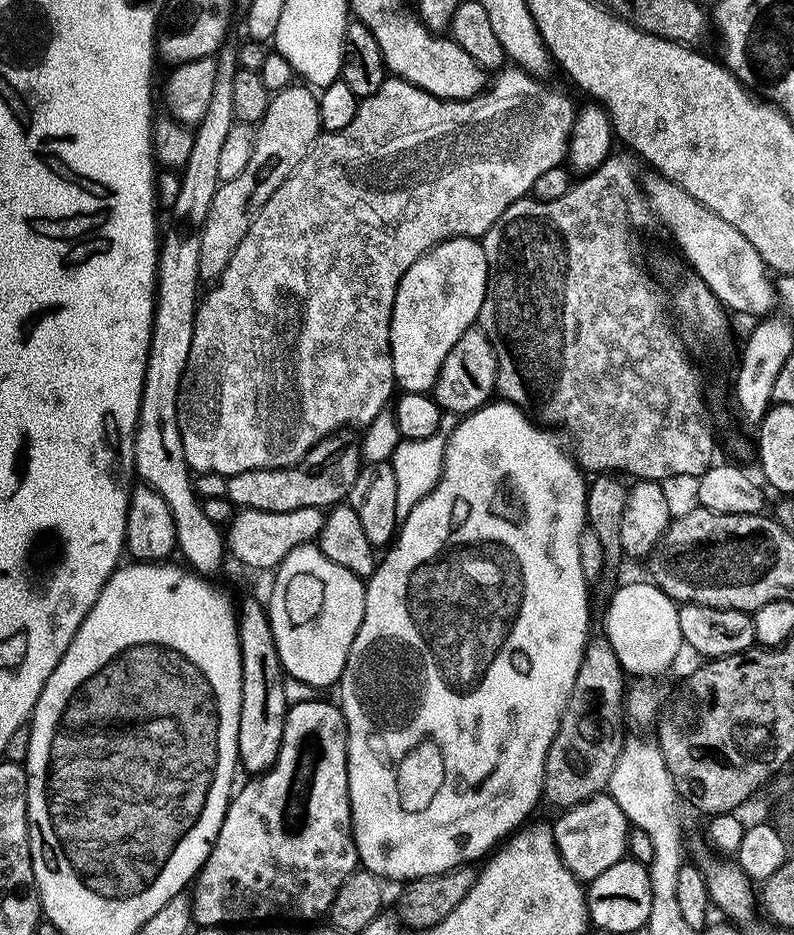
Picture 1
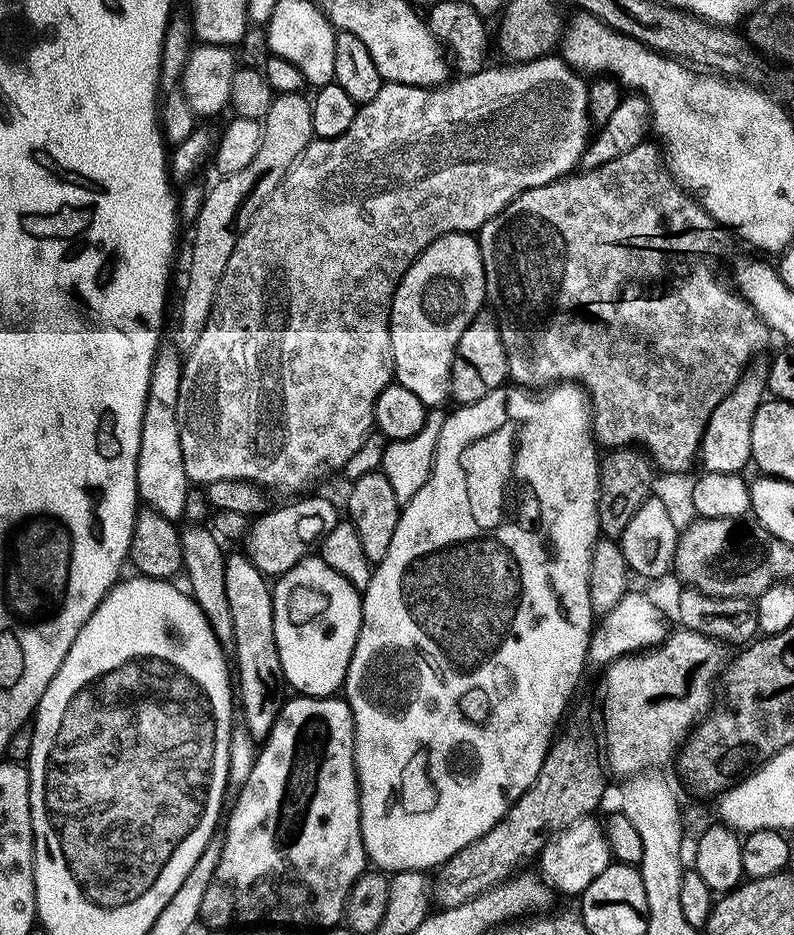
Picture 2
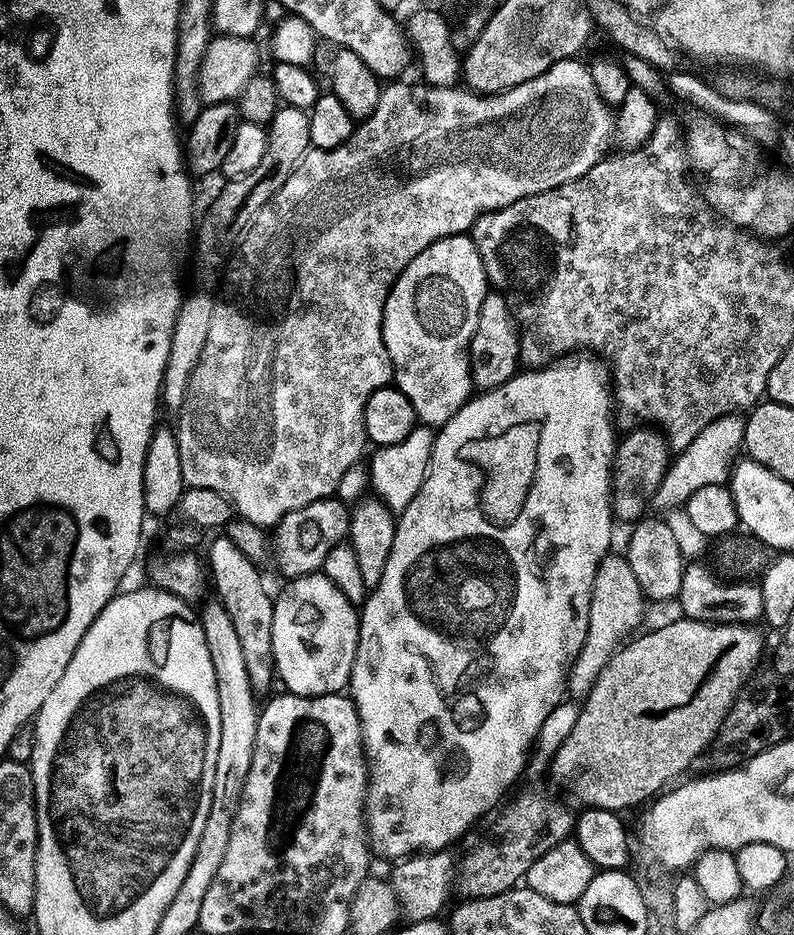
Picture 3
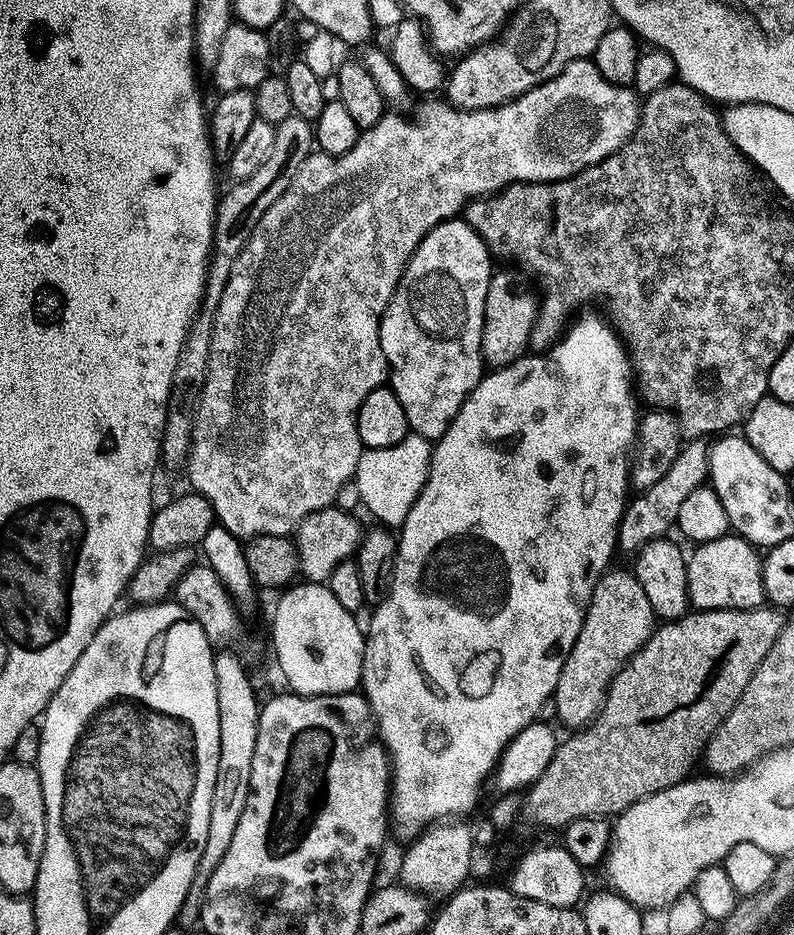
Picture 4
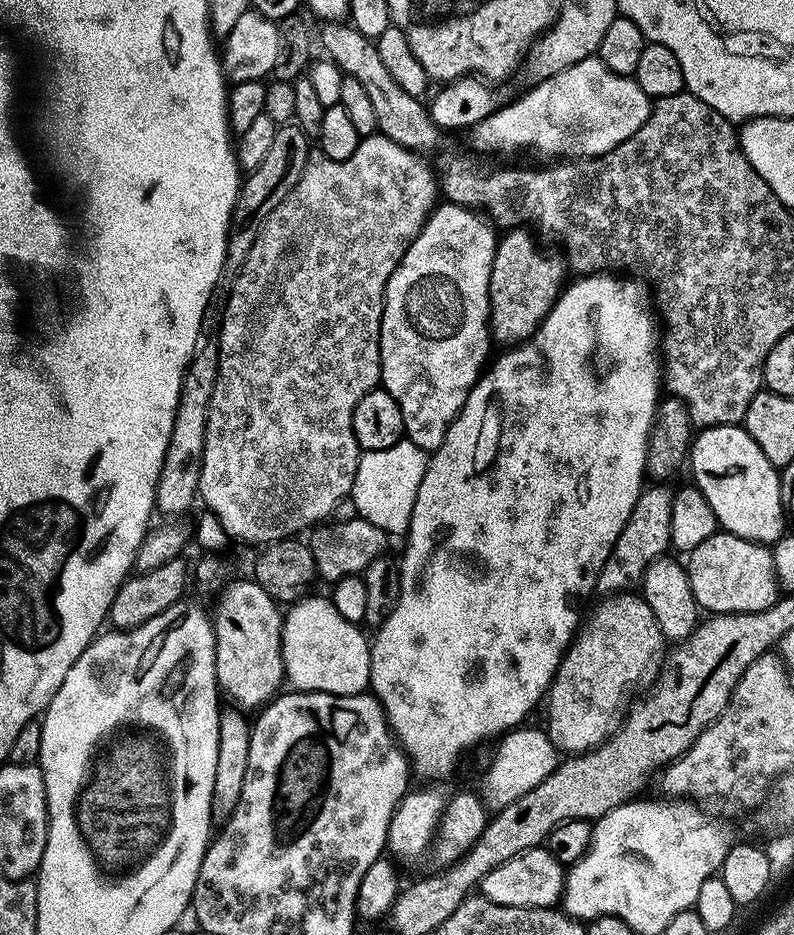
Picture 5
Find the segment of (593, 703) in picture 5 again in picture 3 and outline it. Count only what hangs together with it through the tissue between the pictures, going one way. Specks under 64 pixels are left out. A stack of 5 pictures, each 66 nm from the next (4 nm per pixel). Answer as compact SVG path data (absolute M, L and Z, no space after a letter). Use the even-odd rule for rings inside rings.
M627 555L604 556L594 574L594 586L590 590L590 618L586 638L582 642L582 650L572 661L572 668L568 671L566 692L569 697L587 696L603 667L610 662L617 649L637 631L635 628L644 616L644 604L646 605L644 591L642 586L638 586L638 578L634 578L634 570L630 570Z

